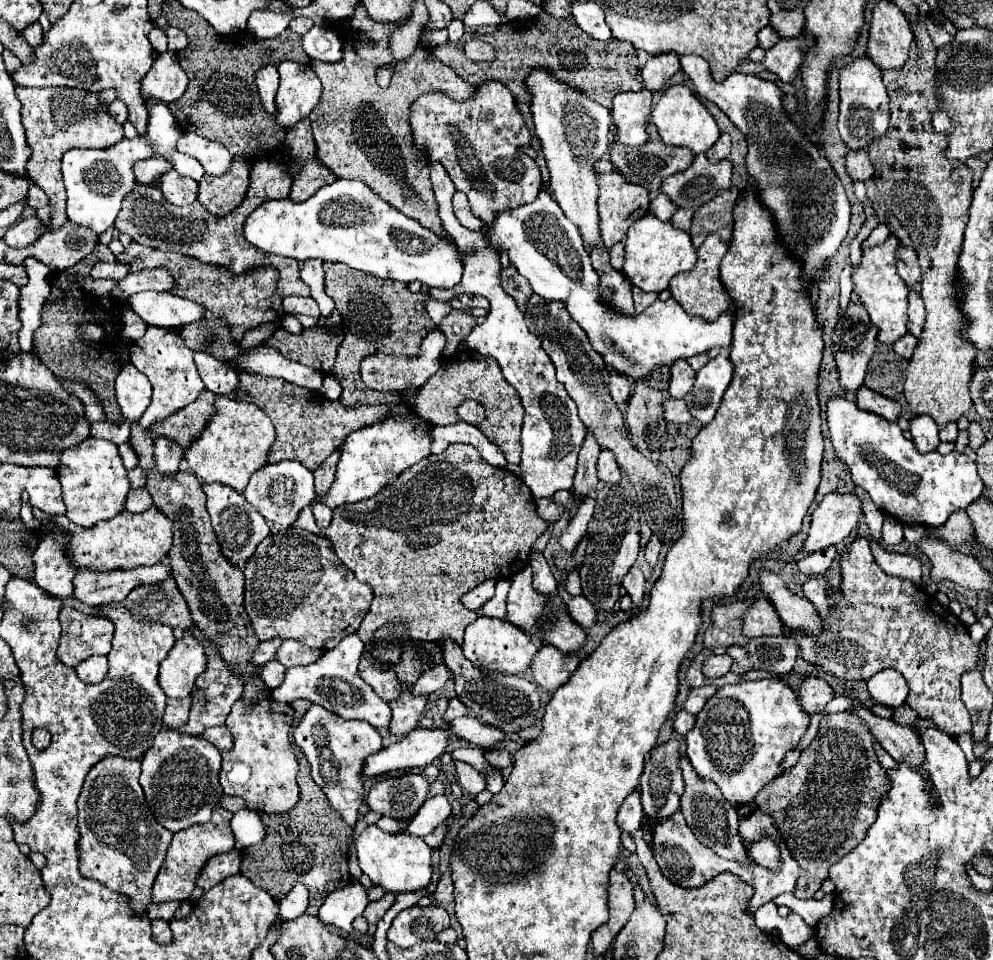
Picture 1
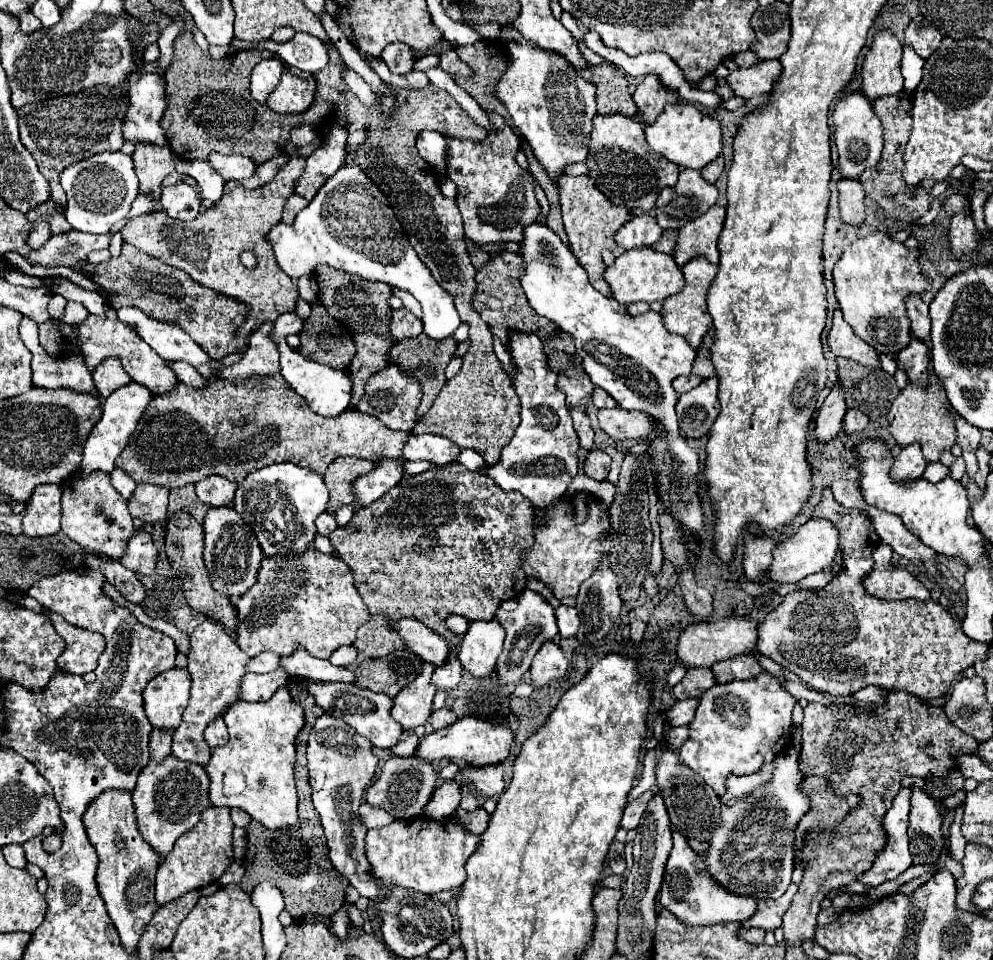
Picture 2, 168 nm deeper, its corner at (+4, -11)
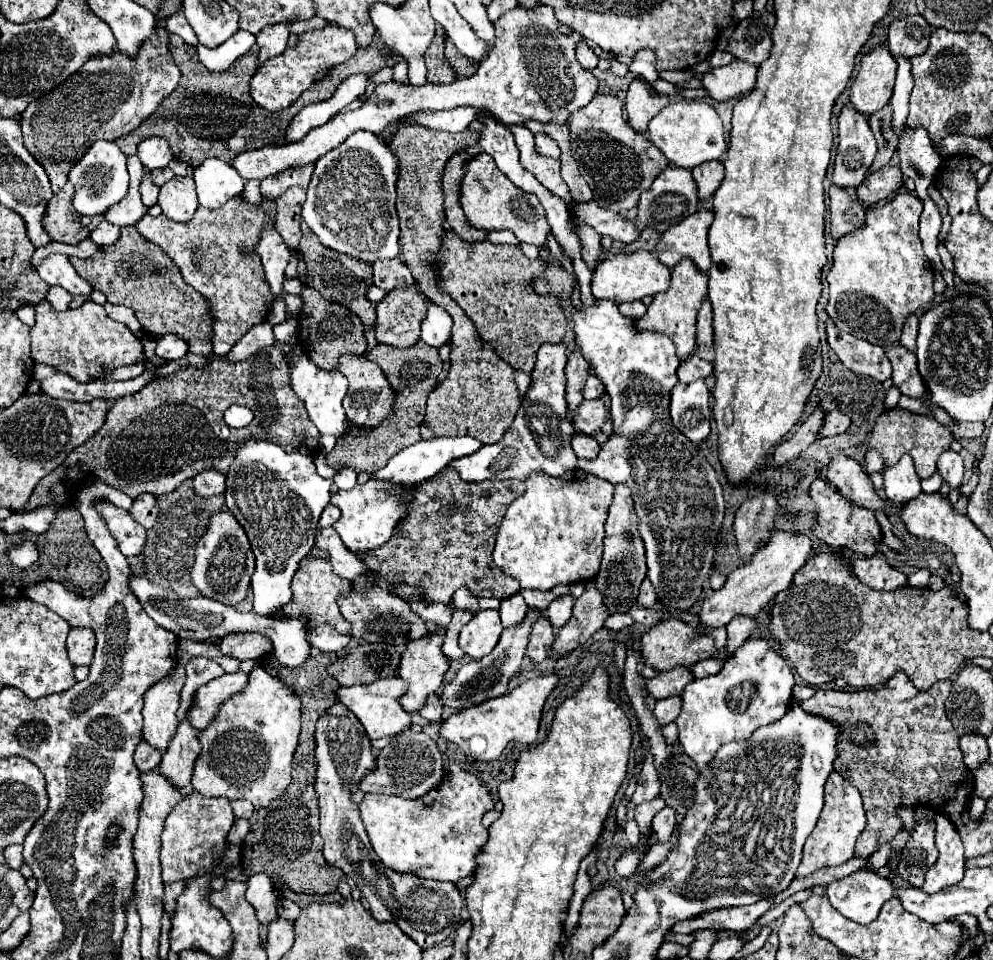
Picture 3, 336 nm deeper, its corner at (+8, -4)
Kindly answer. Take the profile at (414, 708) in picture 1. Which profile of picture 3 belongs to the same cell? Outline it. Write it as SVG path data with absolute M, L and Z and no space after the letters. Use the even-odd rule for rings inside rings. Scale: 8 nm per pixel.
M436 629L436 631L430 631L426 637L420 637L416 641L410 641L402 653L402 661L400 661L400 677L408 683L408 689L406 693L400 697L400 705L404 707L404 711L410 711L410 713L416 713L424 707L426 699L430 693L438 693L440 687L442 687L442 679L444 679L444 673L448 671L450 663L448 659L444 657L442 653L442 639L444 639L444 629Z

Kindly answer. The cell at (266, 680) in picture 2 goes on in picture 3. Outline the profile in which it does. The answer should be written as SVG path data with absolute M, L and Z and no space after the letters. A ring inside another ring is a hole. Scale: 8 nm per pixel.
M240 669L236 673L226 673L202 685L194 693L194 705L190 709L192 727L196 727L198 731L204 731L204 727L208 727L214 721L224 701L230 699L230 695L240 693L246 685L248 685L248 675Z

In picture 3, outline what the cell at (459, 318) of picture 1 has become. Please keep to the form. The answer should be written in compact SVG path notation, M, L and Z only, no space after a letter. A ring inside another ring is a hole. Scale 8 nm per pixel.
M420 339L420 365L412 365L412 347L400 349L400 347L388 347L386 343L378 343L368 355L368 359L382 367L392 389L398 395L394 413L384 423L374 427L372 435L368 435L366 439L364 437L340 439L340 443L336 443L336 447L326 455L326 463L330 467L350 467L356 473L372 475L378 469L382 469L394 453L420 441L420 423L424 419L426 399L428 393L436 387L438 375L442 373L442 359L438 355L438 349L428 347L428 343L424 343L422 339Z

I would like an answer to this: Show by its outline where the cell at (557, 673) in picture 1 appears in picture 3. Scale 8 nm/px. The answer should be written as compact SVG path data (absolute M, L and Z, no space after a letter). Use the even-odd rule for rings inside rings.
M540 617L532 627L532 635L530 635L530 641L528 641L526 655L534 663L542 663L544 659L548 659L548 651L552 649L552 643L554 643L552 625L546 617Z

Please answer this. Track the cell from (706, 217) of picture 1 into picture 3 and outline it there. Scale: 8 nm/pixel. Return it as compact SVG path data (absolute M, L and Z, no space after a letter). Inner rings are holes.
M700 209L684 221L672 225L656 245L656 255L666 267L674 267L680 259L692 259L698 269L710 269L708 229L712 225L714 211Z

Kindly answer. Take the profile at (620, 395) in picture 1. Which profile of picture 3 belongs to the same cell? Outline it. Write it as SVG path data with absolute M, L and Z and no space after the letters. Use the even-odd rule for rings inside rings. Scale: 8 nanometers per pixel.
M588 375L588 381L584 385L584 399L602 399L606 393L604 383L596 375Z

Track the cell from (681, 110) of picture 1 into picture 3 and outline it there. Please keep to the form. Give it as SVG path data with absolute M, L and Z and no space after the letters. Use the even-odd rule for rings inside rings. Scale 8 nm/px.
M682 99L668 103L648 125L648 139L664 153L664 157L684 169L694 169L696 165L712 159L722 159L726 151L726 139L722 121L716 109L704 101Z

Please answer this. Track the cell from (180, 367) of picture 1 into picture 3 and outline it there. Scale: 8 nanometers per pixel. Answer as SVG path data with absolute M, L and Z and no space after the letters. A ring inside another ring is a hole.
M48 301L36 305L36 325L30 329L32 359L48 363L60 371L70 373L76 381L92 381L102 377L102 367L136 365L144 359L140 339L130 329L110 319L102 305L86 301L78 309L56 311Z

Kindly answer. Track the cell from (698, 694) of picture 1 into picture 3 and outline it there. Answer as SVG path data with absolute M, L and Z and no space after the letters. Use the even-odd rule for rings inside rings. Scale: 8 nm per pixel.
M666 697L666 699L662 699L662 701L656 703L654 717L658 719L660 725L668 725L668 723L672 723L672 721L678 719L680 707L682 707L682 699L680 697Z

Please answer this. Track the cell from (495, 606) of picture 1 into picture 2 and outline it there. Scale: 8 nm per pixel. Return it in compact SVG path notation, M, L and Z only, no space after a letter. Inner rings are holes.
M530 590L520 594L518 608L512 612L506 612L500 618L500 622L506 630L506 640L504 640L504 650L498 658L494 676L496 676L498 686L506 686L512 682L520 682L524 672L528 672L530 662L532 662L534 654L540 650L540 646L558 634L558 626L556 626L556 618L554 618L554 608L548 602L544 602L542 596L538 596Z

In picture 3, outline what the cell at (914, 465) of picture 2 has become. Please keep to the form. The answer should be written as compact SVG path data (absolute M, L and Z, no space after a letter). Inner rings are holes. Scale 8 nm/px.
M902 455L900 463L896 463L896 467L884 467L882 477L884 477L886 497L896 507L918 497L922 491L920 489L920 477L916 475L916 469L914 469L910 455Z

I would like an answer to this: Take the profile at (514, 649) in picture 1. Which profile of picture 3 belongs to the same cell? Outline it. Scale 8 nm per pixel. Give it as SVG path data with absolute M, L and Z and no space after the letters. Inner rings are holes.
M488 609L488 611L476 613L472 621L462 627L458 643L466 655L478 661L496 647L500 633L502 633L500 613Z

